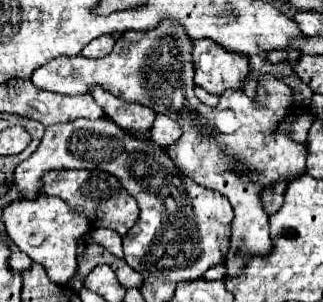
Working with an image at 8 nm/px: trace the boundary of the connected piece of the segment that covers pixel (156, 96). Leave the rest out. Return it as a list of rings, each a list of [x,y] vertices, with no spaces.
[[[161,23],[157,31],[123,33],[123,37],[117,39],[113,51],[107,57],[85,59],[77,55],[77,57],[53,59],[45,67],[33,71],[31,81],[35,87],[65,93],[65,95],[87,93],[91,85],[101,85],[107,91],[121,95],[123,99],[147,105],[155,113],[169,115],[173,121],[181,125],[183,135],[179,137],[179,141],[175,141],[174,145],[163,147],[163,151],[173,159],[173,163],[183,175],[187,175],[199,185],[219,191],[233,205],[235,217],[231,221],[231,249],[225,259],[227,277],[239,277],[249,257],[267,257],[271,253],[273,239],[269,235],[269,215],[263,209],[261,191],[267,187],[273,187],[281,179],[291,181],[295,177],[301,177],[305,173],[305,161],[307,161],[307,143],[293,141],[291,131],[287,129],[287,125],[293,125],[305,109],[295,105],[293,89],[287,83],[283,83],[279,77],[275,77],[273,73],[261,73],[257,77],[257,91],[253,97],[249,97],[243,89],[229,89],[225,91],[225,99],[221,99],[217,107],[209,107],[201,103],[193,93],[195,83],[193,83],[191,41],[187,39],[185,31],[181,31],[181,27],[173,27],[173,23]]]

